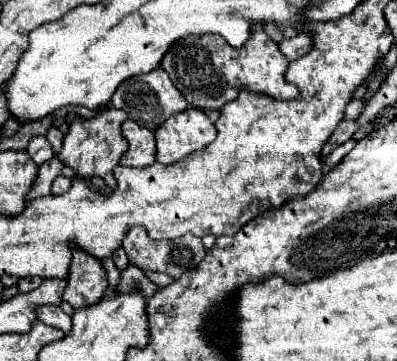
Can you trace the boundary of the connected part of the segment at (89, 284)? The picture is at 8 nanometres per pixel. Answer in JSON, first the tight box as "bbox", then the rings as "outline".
{"bbox":[63,250,109,310],"outline":[[[81,250],[73,252],[67,280],[69,284],[63,292],[63,300],[75,310],[97,304],[109,288],[103,264]]]}

